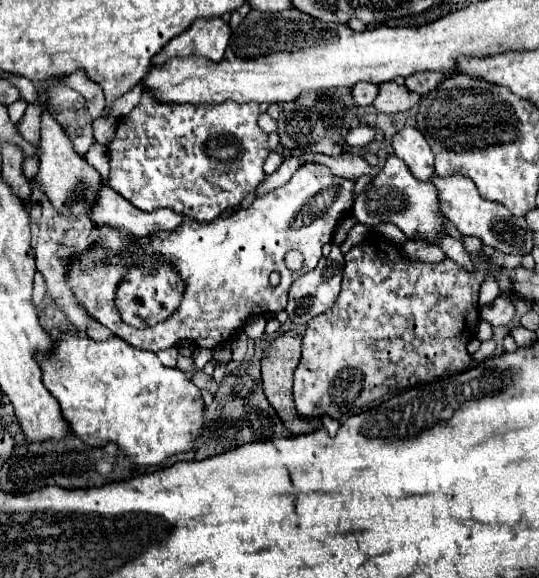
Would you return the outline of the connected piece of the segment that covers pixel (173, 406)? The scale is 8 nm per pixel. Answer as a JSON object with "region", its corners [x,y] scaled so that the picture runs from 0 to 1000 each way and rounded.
{"region":[[[117,578],[113,588],[102,592],[98,612],[76,616],[72,623],[83,671],[106,689],[135,751],[161,768],[191,775],[195,768],[213,765],[250,806],[295,806],[325,785],[362,779],[362,765],[377,747],[373,678],[343,644],[302,633],[284,609],[254,606],[217,581],[176,592],[165,581]]]}

